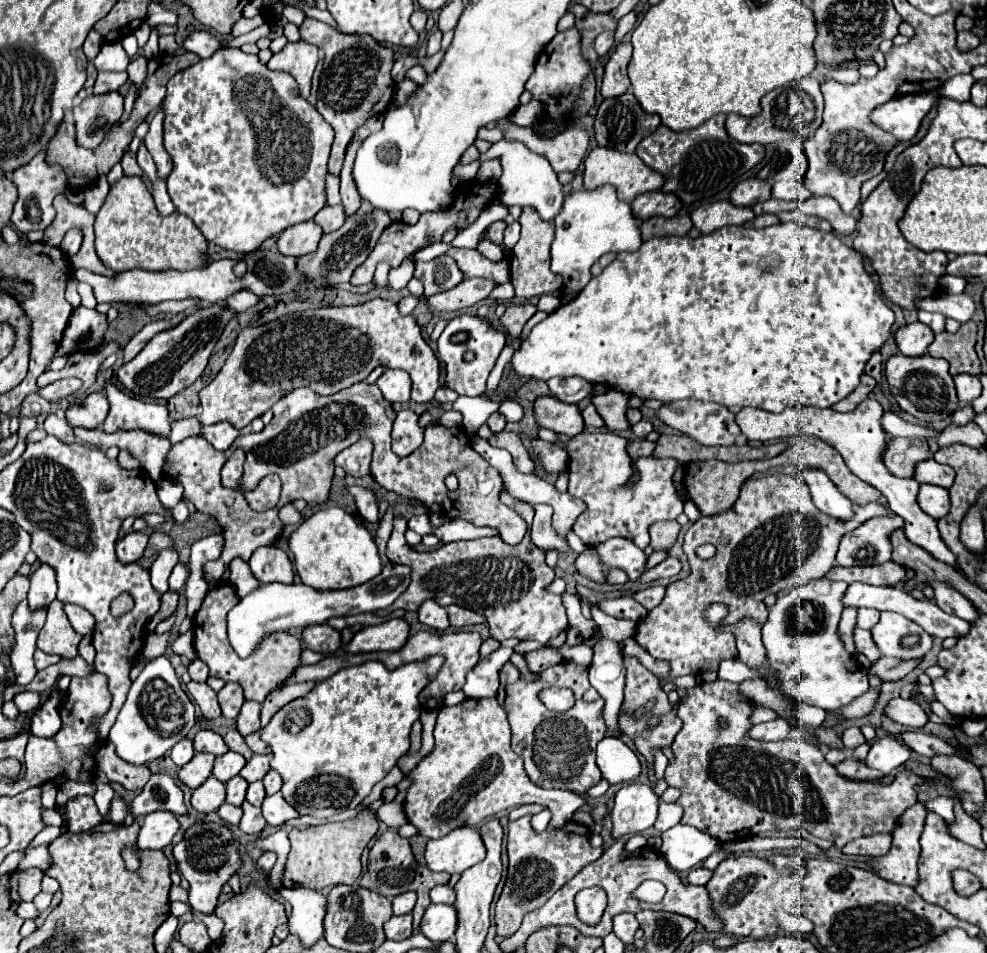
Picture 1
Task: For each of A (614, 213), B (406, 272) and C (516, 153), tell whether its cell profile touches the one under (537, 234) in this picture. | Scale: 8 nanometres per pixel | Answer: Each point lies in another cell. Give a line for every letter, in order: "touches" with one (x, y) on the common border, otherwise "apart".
A: touches (550, 258)
B: apart
C: touches (538, 213)

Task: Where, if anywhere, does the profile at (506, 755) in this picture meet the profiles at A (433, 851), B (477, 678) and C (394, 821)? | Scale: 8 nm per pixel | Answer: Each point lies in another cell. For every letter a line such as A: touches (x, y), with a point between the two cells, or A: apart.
A: touches (451, 832)
B: touches (480, 698)
C: touches (404, 813)

